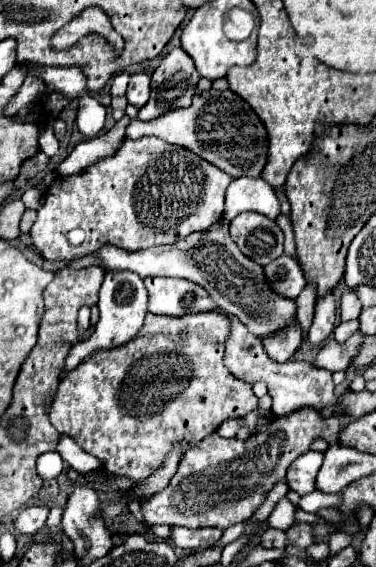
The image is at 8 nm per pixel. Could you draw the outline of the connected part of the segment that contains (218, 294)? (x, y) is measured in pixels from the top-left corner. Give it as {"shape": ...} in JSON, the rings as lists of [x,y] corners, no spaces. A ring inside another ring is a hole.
{"shape":[[[228,221],[214,223],[206,231],[192,233],[174,245],[158,245],[142,251],[126,251],[114,245],[104,245],[94,253],[104,271],[132,271],[142,279],[146,277],[182,277],[202,285],[210,297],[228,313],[236,315],[256,337],[264,337],[296,319],[296,303],[272,293],[264,269],[242,255],[238,245],[228,233]]]}

